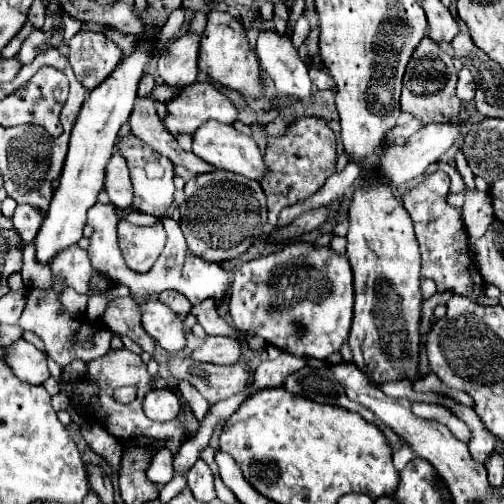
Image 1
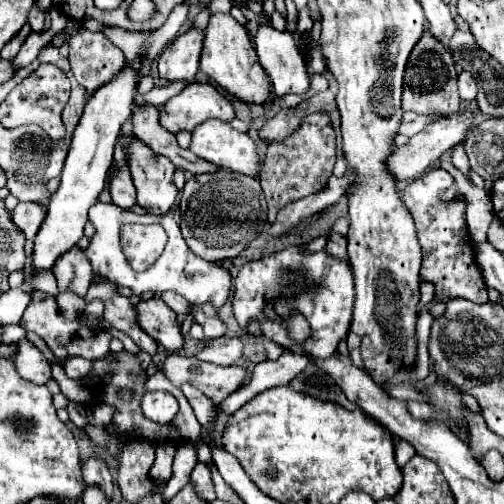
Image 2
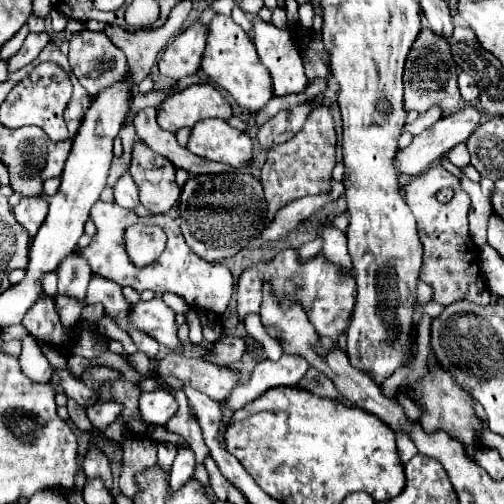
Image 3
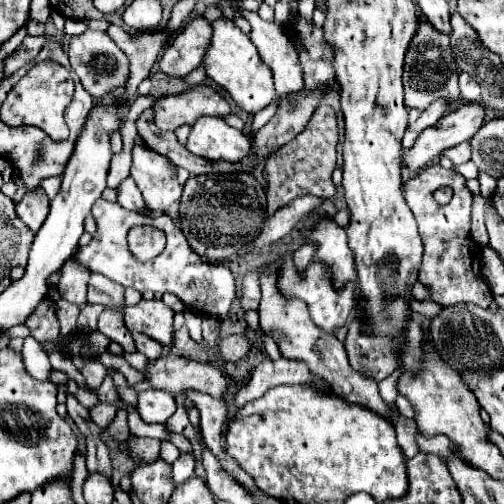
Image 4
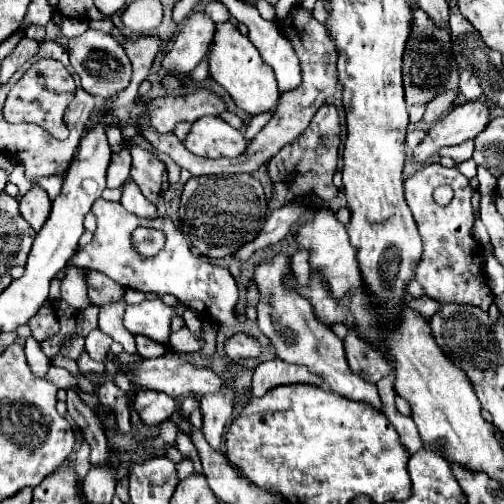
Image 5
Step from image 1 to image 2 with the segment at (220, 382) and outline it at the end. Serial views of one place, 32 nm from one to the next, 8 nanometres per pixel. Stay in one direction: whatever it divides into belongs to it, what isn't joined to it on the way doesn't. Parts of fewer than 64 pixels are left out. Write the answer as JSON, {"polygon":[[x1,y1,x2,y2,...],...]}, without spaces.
{"polygon":[[168,354,162,370,174,386,182,386,184,382,188,382,216,404,220,404,226,396,238,390,244,380,244,368,216,366,178,354]]}

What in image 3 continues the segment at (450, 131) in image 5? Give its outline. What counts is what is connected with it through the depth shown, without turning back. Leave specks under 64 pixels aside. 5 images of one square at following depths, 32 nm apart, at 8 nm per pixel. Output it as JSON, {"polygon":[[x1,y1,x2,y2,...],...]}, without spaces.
{"polygon":[[464,106,464,108,460,108,458,112,454,112,454,114,442,116,434,126,426,128,424,132,420,132,420,134,412,140,412,144,410,144,408,148,398,150,396,166,398,166,400,174,408,174,408,176,418,176,418,174,422,174,434,160,438,160,440,156,444,156,450,148,454,148,454,146,460,144,460,142,466,142,468,136,480,126,480,118,482,118,482,110,476,108,476,106]]}

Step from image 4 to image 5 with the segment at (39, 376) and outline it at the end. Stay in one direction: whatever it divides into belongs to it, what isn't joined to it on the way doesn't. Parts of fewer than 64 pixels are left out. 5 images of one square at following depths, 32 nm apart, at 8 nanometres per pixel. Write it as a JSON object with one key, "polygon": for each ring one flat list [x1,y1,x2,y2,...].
{"polygon":[[28,338,24,346,26,346,24,350,26,350,28,366,32,368,32,372,34,372,36,376,44,378,44,376,46,376,46,372,48,372,48,368,50,368,50,360,48,360,48,358,46,358,46,354,40,350,40,344,38,344,34,338]]}

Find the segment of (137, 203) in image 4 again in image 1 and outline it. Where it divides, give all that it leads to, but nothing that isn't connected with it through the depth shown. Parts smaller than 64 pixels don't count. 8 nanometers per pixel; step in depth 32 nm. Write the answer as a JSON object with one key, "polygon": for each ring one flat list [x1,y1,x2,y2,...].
{"polygon":[[114,150,112,160,106,168,106,188,104,188,118,208,130,208,132,206,132,182,128,174,126,160,120,156,118,150]]}

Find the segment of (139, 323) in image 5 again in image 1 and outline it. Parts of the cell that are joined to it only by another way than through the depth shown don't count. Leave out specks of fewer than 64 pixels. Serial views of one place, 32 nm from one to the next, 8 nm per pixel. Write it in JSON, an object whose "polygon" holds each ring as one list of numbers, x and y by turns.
{"polygon":[[152,298,140,304,144,330,162,346,168,354,176,354,186,346,186,336,178,316,160,300]]}

